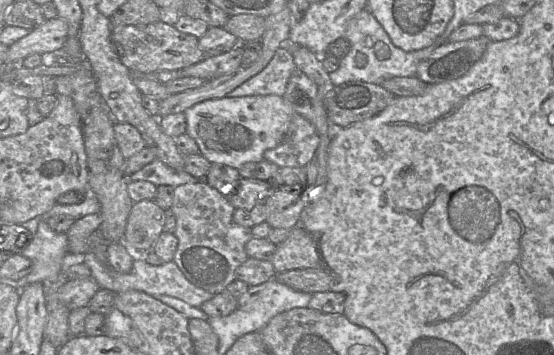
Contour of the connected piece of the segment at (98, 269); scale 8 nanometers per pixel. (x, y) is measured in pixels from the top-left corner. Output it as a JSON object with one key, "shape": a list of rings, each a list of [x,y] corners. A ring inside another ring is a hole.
{"shape":[[[93,251],[85,253],[82,256],[82,262],[90,269],[91,277],[97,282],[100,288],[110,289],[116,293],[134,290],[145,292],[151,296],[166,295],[180,299],[197,308],[200,308],[214,296],[214,294],[198,288],[189,282],[174,261],[154,266],[147,263],[143,256],[135,255],[132,269],[128,273],[115,271],[108,264],[101,262]]]}

